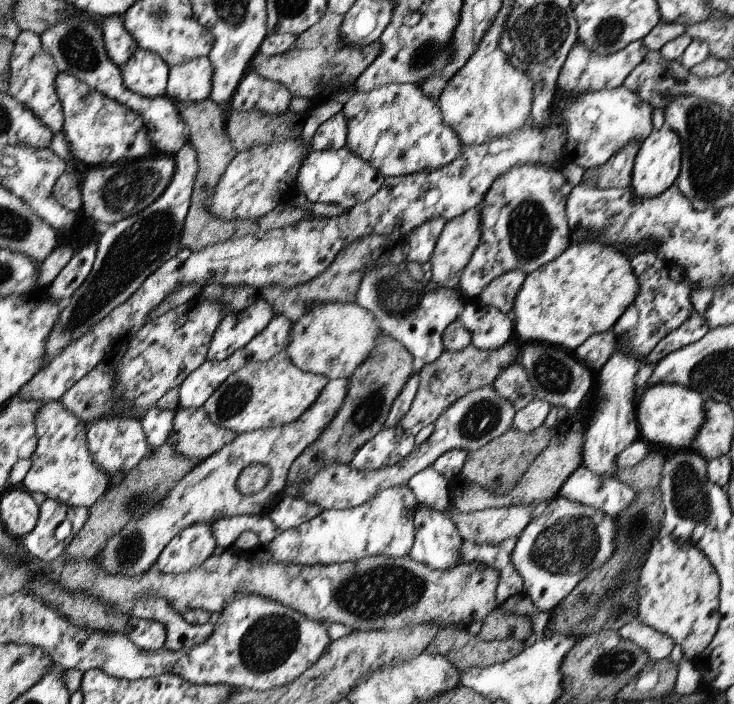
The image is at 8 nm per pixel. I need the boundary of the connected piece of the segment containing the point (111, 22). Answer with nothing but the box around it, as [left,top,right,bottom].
[99,16,139,66]

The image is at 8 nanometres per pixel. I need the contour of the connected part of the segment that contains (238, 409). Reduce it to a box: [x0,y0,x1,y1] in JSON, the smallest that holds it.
[203,350,328,434]

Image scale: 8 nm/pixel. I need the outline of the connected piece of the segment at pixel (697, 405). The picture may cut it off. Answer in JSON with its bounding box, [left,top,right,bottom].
[637,384,706,450]

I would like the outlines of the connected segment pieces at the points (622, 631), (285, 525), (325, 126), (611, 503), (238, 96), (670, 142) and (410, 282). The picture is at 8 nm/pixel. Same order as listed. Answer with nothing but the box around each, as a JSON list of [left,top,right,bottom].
[[619,617,674,661],[269,496,322,533],[310,111,348,152],[560,465,637,516],[229,69,292,115],[632,126,682,199],[356,264,465,364]]

